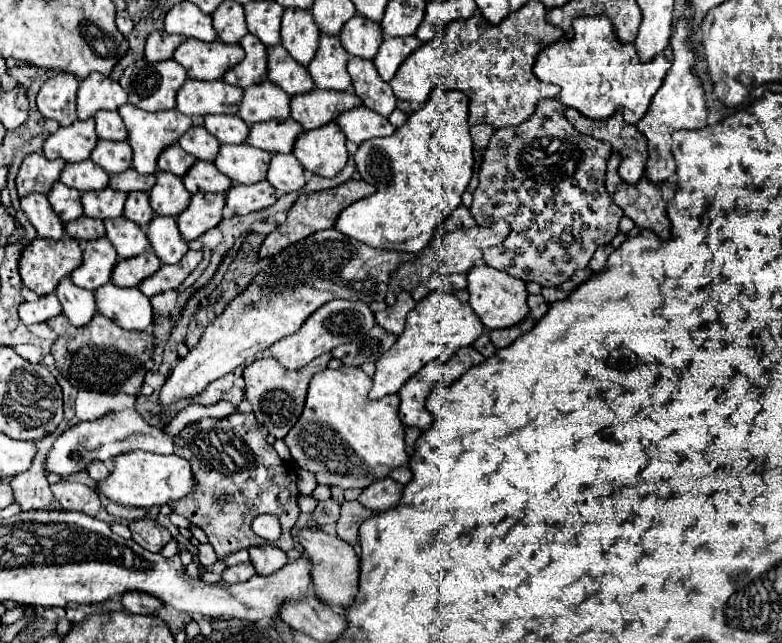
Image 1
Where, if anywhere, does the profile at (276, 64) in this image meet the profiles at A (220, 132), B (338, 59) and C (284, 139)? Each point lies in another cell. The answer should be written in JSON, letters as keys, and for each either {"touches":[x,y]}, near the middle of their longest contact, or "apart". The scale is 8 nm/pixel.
{"A":"apart","B":{"touches":[310,76]},"C":"apart"}

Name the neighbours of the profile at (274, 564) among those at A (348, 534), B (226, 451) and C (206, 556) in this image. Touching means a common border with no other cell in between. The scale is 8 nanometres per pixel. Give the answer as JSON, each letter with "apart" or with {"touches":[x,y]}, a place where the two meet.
{"A":"apart","B":{"touches":[278,547]},"C":"apart"}

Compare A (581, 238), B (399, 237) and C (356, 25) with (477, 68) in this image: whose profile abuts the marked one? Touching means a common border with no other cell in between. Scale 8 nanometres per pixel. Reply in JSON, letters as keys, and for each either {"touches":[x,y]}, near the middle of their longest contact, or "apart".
{"A":{"touches":[530,115]},"B":{"touches":[451,89]},"C":"apart"}

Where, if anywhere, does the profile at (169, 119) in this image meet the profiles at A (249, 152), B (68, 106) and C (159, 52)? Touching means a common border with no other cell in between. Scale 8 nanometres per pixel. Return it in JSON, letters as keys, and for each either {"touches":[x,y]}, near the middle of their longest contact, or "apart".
{"A":"apart","B":"apart","C":"apart"}

